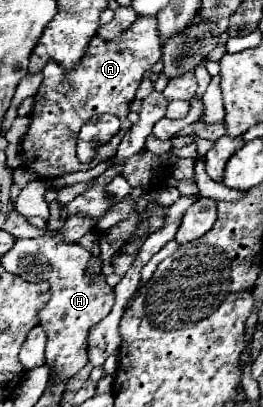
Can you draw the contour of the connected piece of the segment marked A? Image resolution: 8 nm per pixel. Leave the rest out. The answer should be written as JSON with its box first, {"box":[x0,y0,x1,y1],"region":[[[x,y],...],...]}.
{"box":[22,16,162,180],"region":[[[140,16],[128,30],[116,36],[116,40],[102,40],[98,36],[92,38],[88,52],[76,70],[68,72],[62,66],[56,66],[56,62],[48,62],[48,66],[42,70],[44,80],[40,92],[34,98],[38,106],[34,106],[34,112],[30,114],[30,128],[22,140],[24,168],[34,170],[40,178],[46,180],[94,168],[98,164],[96,160],[82,164],[76,156],[76,136],[80,128],[92,116],[110,112],[124,122],[124,128],[118,134],[120,144],[124,132],[128,130],[126,126],[130,126],[130,102],[134,100],[144,72],[148,72],[160,60],[160,56],[162,44],[156,28],[156,16]]]}

